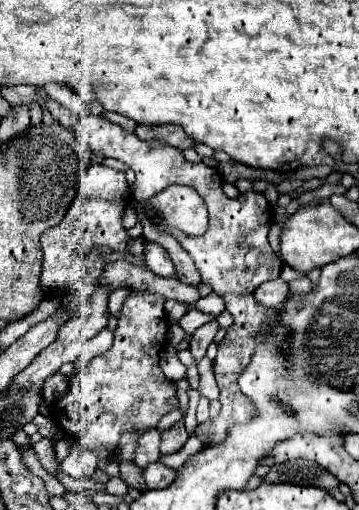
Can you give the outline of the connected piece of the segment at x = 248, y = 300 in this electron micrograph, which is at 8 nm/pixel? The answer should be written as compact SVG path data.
M47 99L47 109L59 121L59 125L73 131L75 137L87 143L93 153L119 159L127 167L131 167L135 171L135 183L131 185L131 193L147 209L151 209L151 203L149 203L151 197L155 197L169 185L193 187L203 197L205 205L209 207L209 229L201 237L181 233L173 227L167 227L167 223L159 223L155 227L159 231L173 235L179 241L179 245L193 257L195 267L201 273L201 283L209 285L219 297L223 297L225 309L233 315L233 327L227 329L227 335L219 343L219 351L213 361L217 385L221 389L221 397L219 397L221 413L217 419L209 419L197 425L197 431L195 431L195 435L205 445L223 441L231 425L251 421L251 417L255 415L255 407L251 405L251 401L247 401L247 397L239 393L237 377L241 369L247 367L247 361L251 359L251 353L255 349L253 335L259 331L263 321L275 313L275 309L265 309L257 305L253 299L255 287L259 287L263 281L277 279L281 271L281 259L273 253L267 241L269 227L271 227L271 207L267 199L255 191L247 191L247 193L241 193L237 199L229 199L223 193L221 173L215 167L207 167L203 163L189 163L183 159L183 153L175 147L161 145L157 141L151 141L151 143L141 141L133 133L127 133L125 129L121 129L119 125L109 123L107 119L95 117L91 113L73 115L69 109L59 105L55 99Z

